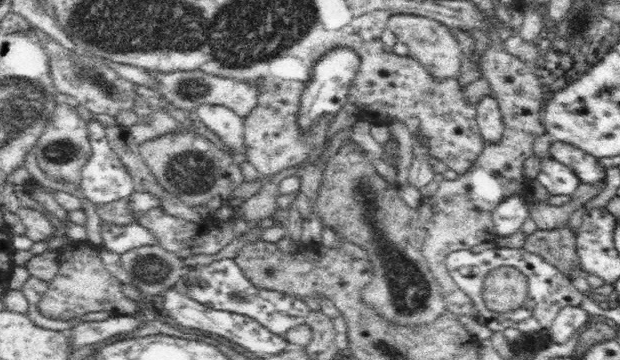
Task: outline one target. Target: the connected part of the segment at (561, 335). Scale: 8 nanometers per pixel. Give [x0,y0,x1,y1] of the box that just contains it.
[546,307,588,343]

